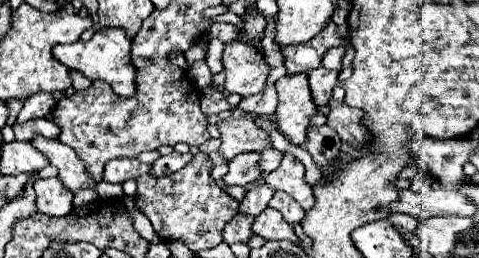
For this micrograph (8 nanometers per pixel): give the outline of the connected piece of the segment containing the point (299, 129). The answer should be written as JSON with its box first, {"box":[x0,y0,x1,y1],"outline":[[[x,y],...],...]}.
{"box":[276,73,318,145],"outline":[[[304,73],[298,75],[284,75],[276,81],[278,91],[278,107],[276,107],[276,121],[278,131],[292,143],[302,145],[306,141],[304,129],[310,123],[310,117],[318,111],[312,103],[308,77]]]}

